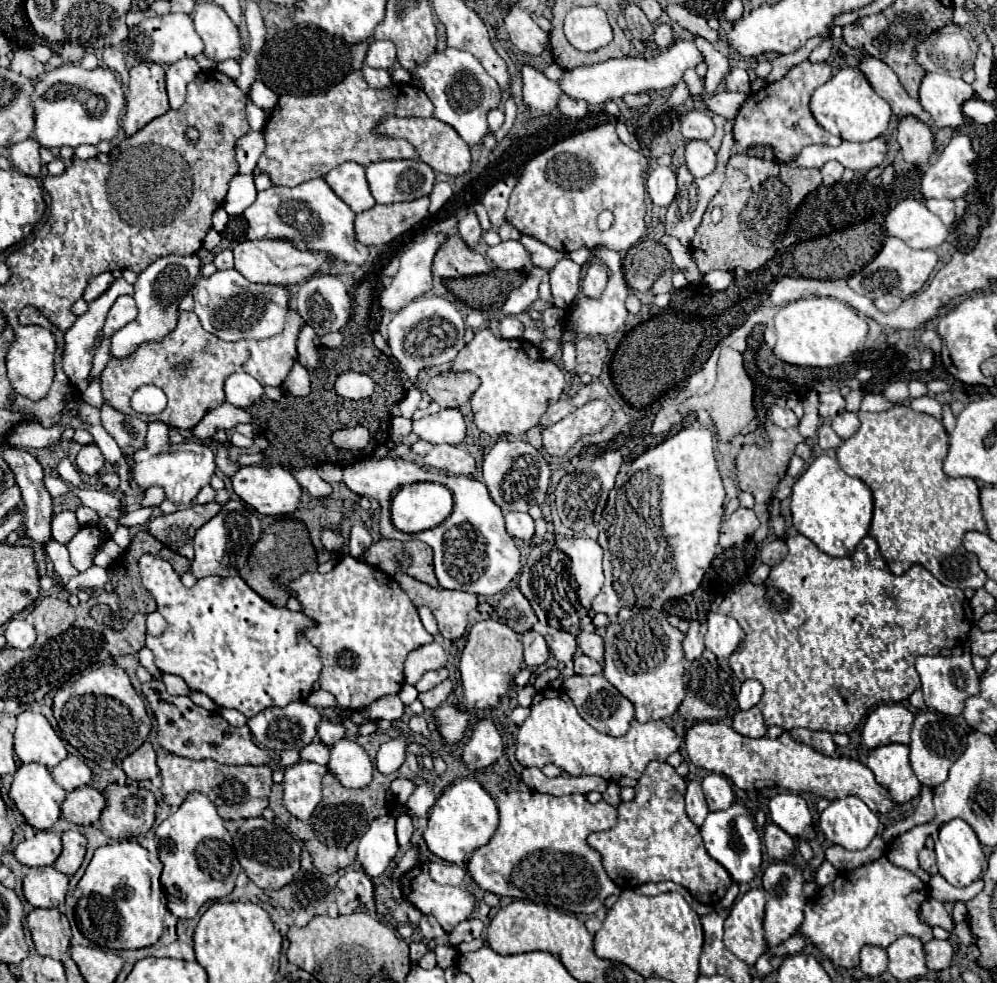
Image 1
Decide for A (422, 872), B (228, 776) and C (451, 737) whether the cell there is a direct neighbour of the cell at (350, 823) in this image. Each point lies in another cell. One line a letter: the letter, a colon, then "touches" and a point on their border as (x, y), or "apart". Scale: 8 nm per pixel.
A: apart
B: touches (269, 794)
C: apart

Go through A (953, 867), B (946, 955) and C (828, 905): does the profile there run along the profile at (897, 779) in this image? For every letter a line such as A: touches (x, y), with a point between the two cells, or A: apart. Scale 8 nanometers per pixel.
A: apart
B: apart
C: apart

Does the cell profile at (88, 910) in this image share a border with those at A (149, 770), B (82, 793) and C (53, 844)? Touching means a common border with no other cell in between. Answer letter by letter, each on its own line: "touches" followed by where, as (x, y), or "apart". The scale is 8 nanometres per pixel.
A: apart
B: apart
C: apart

